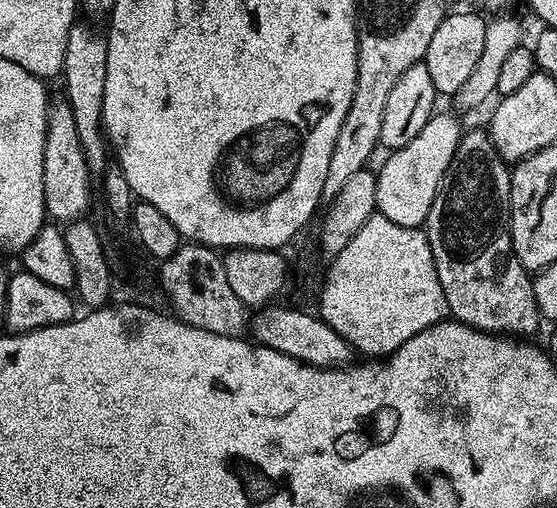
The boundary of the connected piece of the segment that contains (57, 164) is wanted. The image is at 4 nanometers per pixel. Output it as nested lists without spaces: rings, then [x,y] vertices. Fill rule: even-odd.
[[[67,99],[49,102],[46,121],[46,145],[44,146],[44,164],[42,165],[42,185],[44,186],[43,210],[48,211],[49,220],[60,225],[68,225],[85,214],[88,202],[92,199],[92,177],[88,162],[74,125],[74,113]]]

